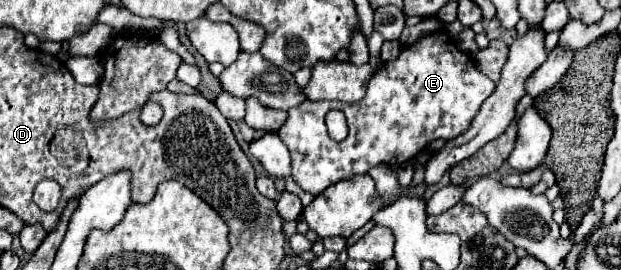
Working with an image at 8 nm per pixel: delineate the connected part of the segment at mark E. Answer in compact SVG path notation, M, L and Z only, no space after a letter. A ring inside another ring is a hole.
M446 31L430 33L422 39L418 39L412 45L404 45L400 49L400 55L394 61L382 63L370 83L366 97L358 103L342 103L342 101L304 101L302 105L294 107L288 111L288 121L286 125L278 131L280 139L288 145L292 153L292 179L308 193L320 195L326 187L346 179L354 177L360 173L368 173L376 165L392 165L400 167L420 155L434 139L454 139L462 135L472 119L476 117L482 101L490 97L494 91L494 81L488 77L482 77L482 73L476 69L474 59L460 51L458 41L454 41ZM332 109L340 109L346 115L348 121L348 137L344 141L334 141L330 139L326 125L324 125L324 115Z

